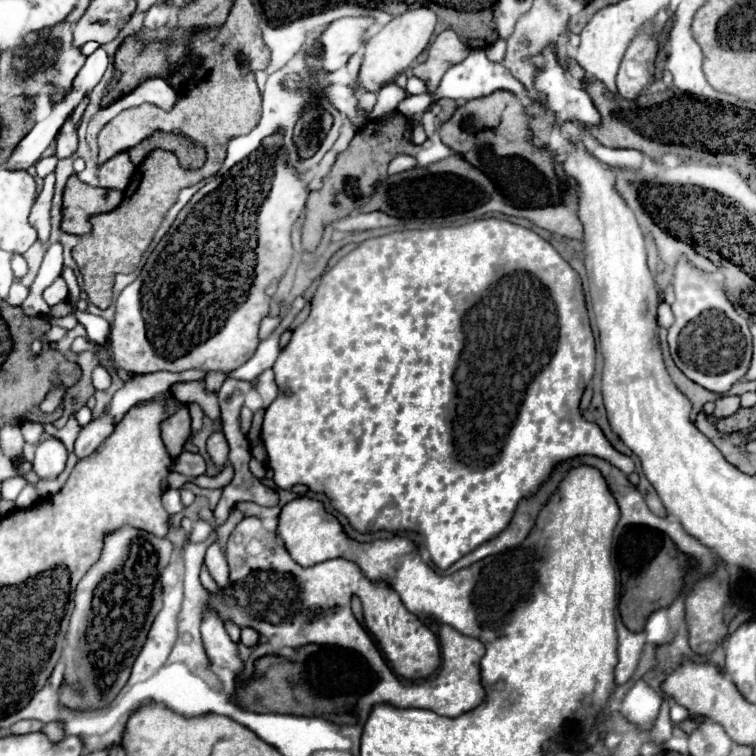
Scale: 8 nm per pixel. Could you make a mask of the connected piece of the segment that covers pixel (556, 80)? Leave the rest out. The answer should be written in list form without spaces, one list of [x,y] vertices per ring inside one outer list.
[[[548,44],[540,54],[532,56],[530,62],[536,68],[536,76],[534,76],[534,88],[544,94],[544,106],[554,114],[554,126],[562,128],[564,122],[574,122],[578,128],[582,128],[584,132],[588,132],[590,126],[598,126],[600,124],[600,114],[592,102],[592,98],[588,96],[588,92],[584,88],[576,88],[568,82],[566,70],[562,68],[562,64],[556,58],[556,46]]]

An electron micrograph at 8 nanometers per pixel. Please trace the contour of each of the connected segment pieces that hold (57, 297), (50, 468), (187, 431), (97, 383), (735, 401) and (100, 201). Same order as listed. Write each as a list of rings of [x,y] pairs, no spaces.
[[[56,278],[54,284],[44,290],[44,300],[46,300],[48,304],[58,304],[58,302],[64,298],[64,288],[66,288],[64,278]]]
[[[48,438],[48,440],[42,440],[38,442],[36,446],[36,458],[34,458],[34,472],[42,478],[42,480],[48,480],[48,478],[56,478],[64,466],[66,466],[66,458],[68,458],[68,452],[66,452],[66,446],[58,440],[58,438]]]
[[[182,404],[172,418],[162,422],[162,440],[172,458],[176,458],[182,452],[190,434],[192,434],[192,426],[190,426],[188,404]]]
[[[98,364],[98,366],[94,368],[92,380],[94,380],[94,388],[96,388],[96,390],[106,390],[106,388],[110,386],[110,372],[106,370],[106,366]]]
[[[722,396],[714,402],[712,416],[716,420],[722,420],[722,418],[728,418],[728,416],[736,414],[738,408],[740,408],[740,396]]]
[[[72,176],[66,184],[64,192],[64,220],[62,230],[68,234],[84,236],[92,230],[90,218],[94,214],[110,212],[120,204],[124,192],[116,192],[112,188],[94,188]]]

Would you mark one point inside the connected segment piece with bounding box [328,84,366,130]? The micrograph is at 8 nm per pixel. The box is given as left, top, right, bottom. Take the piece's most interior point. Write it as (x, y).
(344, 98)

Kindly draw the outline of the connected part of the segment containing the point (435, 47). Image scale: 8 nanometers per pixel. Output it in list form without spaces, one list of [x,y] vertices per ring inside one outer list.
[[[444,30],[436,36],[436,40],[428,48],[428,60],[414,66],[412,74],[426,80],[428,88],[434,90],[444,76],[444,72],[458,64],[469,54],[469,48],[460,41],[453,30]]]

